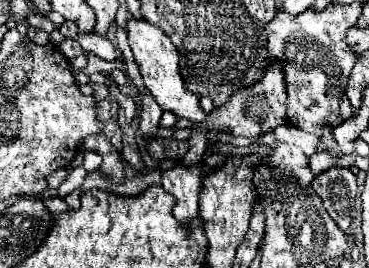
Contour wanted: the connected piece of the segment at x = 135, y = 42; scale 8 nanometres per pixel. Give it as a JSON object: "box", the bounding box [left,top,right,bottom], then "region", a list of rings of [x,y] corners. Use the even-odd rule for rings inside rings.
{"box":[126,19,206,121],"region":[[[130,19],[126,23],[126,33],[128,33],[128,43],[132,47],[132,53],[134,53],[134,61],[142,75],[144,87],[154,97],[154,101],[164,111],[172,111],[178,117],[184,117],[188,121],[204,121],[206,113],[200,109],[198,97],[184,87],[184,81],[178,71],[178,51],[174,49],[170,37],[166,37],[162,29],[158,29],[156,25],[150,25],[144,19]]]}

